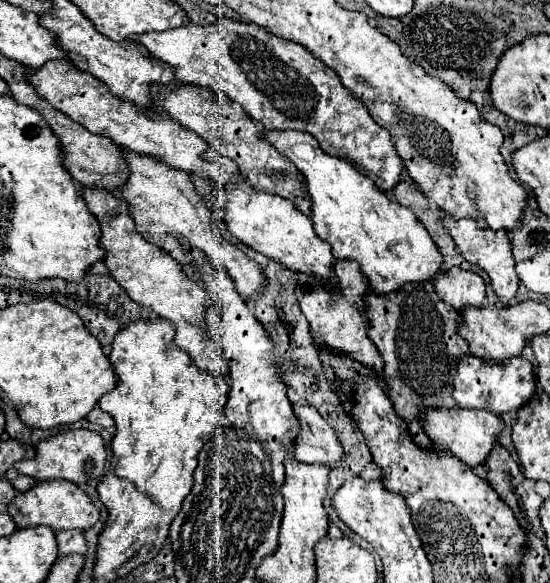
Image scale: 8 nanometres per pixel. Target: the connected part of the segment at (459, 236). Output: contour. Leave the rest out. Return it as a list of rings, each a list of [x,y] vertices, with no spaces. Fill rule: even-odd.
[[[444,214],[444,222],[446,222],[448,230],[450,230],[450,236],[456,242],[456,248],[462,252],[462,256],[470,264],[480,266],[480,270],[484,270],[488,274],[494,294],[502,300],[502,304],[510,304],[514,300],[514,296],[516,296],[520,280],[516,276],[516,268],[514,268],[516,262],[514,262],[510,240],[508,240],[506,232],[490,232],[490,228],[486,228],[486,224],[482,224],[482,220],[464,218],[464,220],[454,222],[452,216],[446,216],[446,214]]]

